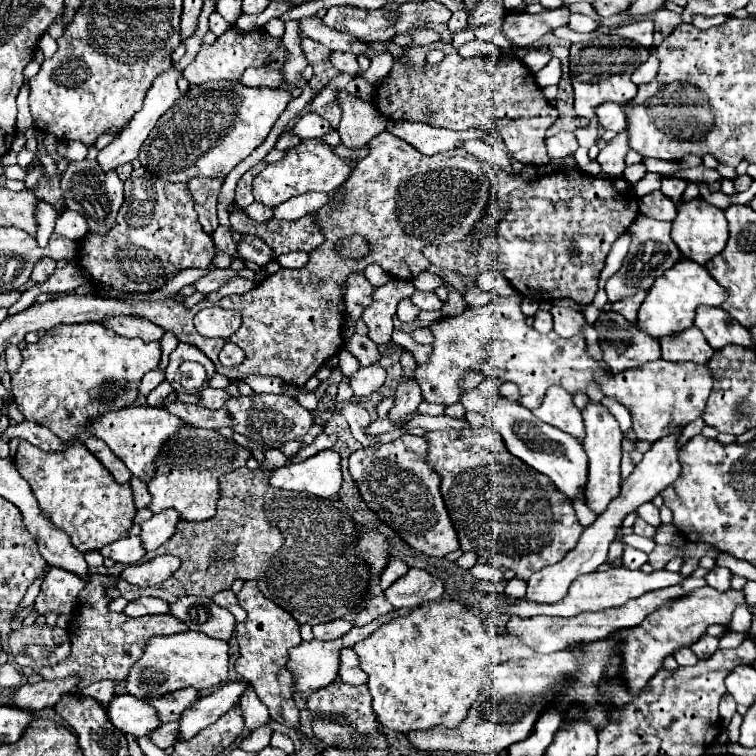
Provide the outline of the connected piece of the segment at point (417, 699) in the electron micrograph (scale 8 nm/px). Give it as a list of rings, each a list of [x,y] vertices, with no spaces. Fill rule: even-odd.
[[[424,602],[420,608],[412,610],[412,614],[394,618],[370,638],[358,642],[354,646],[354,652],[360,656],[362,670],[368,674],[372,708],[380,724],[398,734],[430,730],[436,726],[458,726],[466,718],[482,686],[486,686],[490,678],[492,682],[498,670],[494,668],[490,674],[490,664],[498,662],[498,648],[486,636],[488,632],[482,620],[458,602]]]

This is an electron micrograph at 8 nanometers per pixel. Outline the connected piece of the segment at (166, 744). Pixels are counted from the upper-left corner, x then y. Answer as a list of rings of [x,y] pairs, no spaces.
[[[168,722],[168,724],[162,724],[160,728],[156,728],[150,738],[154,740],[154,744],[162,750],[166,748],[172,748],[176,742],[178,742],[178,724],[176,722]]]

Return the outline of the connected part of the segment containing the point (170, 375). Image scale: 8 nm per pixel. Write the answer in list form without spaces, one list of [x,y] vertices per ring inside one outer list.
[[[180,342],[180,344],[178,344],[178,348],[170,354],[170,362],[168,362],[168,368],[166,368],[166,380],[174,386],[174,390],[176,390],[176,392],[184,392],[184,388],[182,388],[180,384],[176,384],[176,382],[174,382],[174,374],[178,372],[178,366],[180,366],[182,362],[186,362],[186,360],[192,360],[192,362],[202,364],[202,366],[204,366],[204,370],[206,370],[206,374],[208,374],[208,378],[214,374],[214,364],[210,362],[210,358],[206,358],[198,348],[190,346],[190,344]]]

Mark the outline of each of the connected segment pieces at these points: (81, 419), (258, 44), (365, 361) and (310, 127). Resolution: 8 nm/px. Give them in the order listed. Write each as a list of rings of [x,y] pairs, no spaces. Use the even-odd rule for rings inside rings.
[[[98,322],[54,326],[52,330],[44,332],[38,342],[28,344],[22,350],[22,364],[20,364],[18,372],[12,376],[14,402],[18,404],[18,408],[22,410],[24,418],[28,422],[46,426],[56,436],[60,436],[62,440],[68,442],[82,434],[82,430],[90,418],[106,414],[110,410],[122,410],[126,406],[132,406],[132,394],[138,392],[142,376],[158,366],[160,354],[162,354],[160,342],[144,344],[140,338],[124,338]],[[108,384],[120,386],[122,394],[118,394],[114,398],[102,398],[102,388]]]
[[[230,28],[228,32],[224,32],[222,36],[216,38],[214,44],[202,44],[200,52],[196,54],[196,58],[188,64],[188,68],[182,72],[182,76],[190,82],[190,84],[200,84],[200,82],[210,82],[210,80],[236,80],[242,76],[242,72],[248,66],[266,66],[268,54],[274,52],[280,46],[278,38],[272,38],[270,34],[266,34],[264,30],[254,30],[250,34],[238,34],[234,28]]]
[[[354,334],[354,338],[346,344],[346,348],[348,348],[350,354],[354,354],[358,358],[358,362],[362,366],[370,366],[370,364],[380,360],[379,347],[362,334]]]
[[[306,112],[298,122],[296,126],[292,128],[292,132],[300,138],[322,138],[330,128],[330,122],[320,118],[318,114],[314,112]]]

